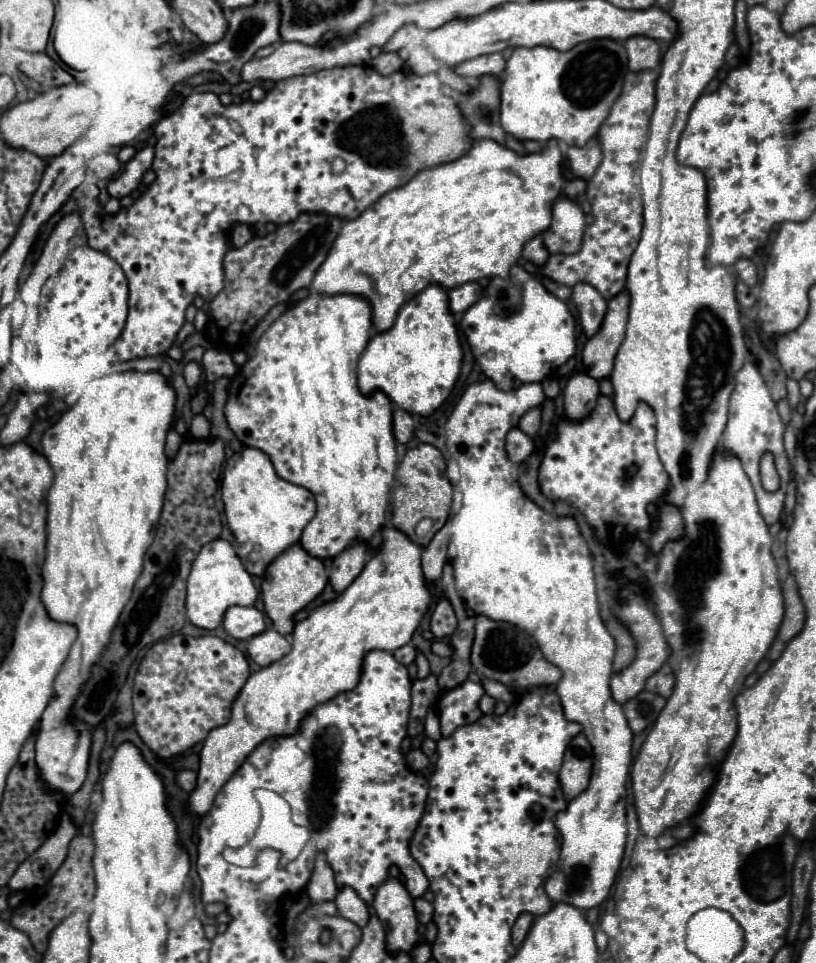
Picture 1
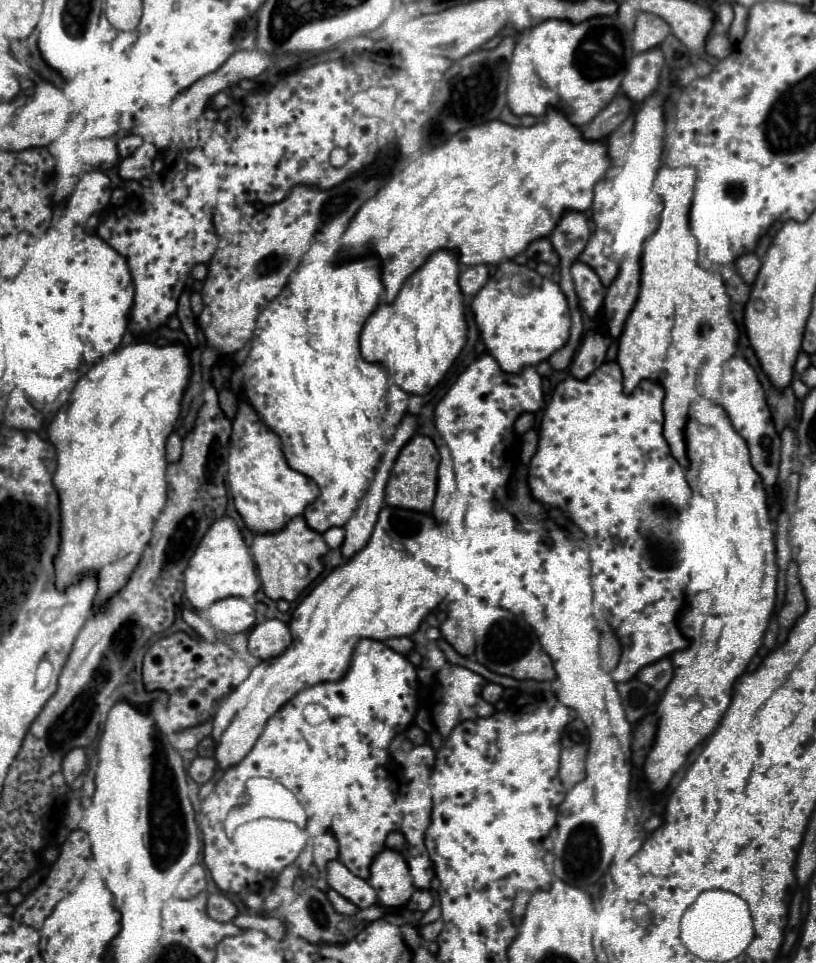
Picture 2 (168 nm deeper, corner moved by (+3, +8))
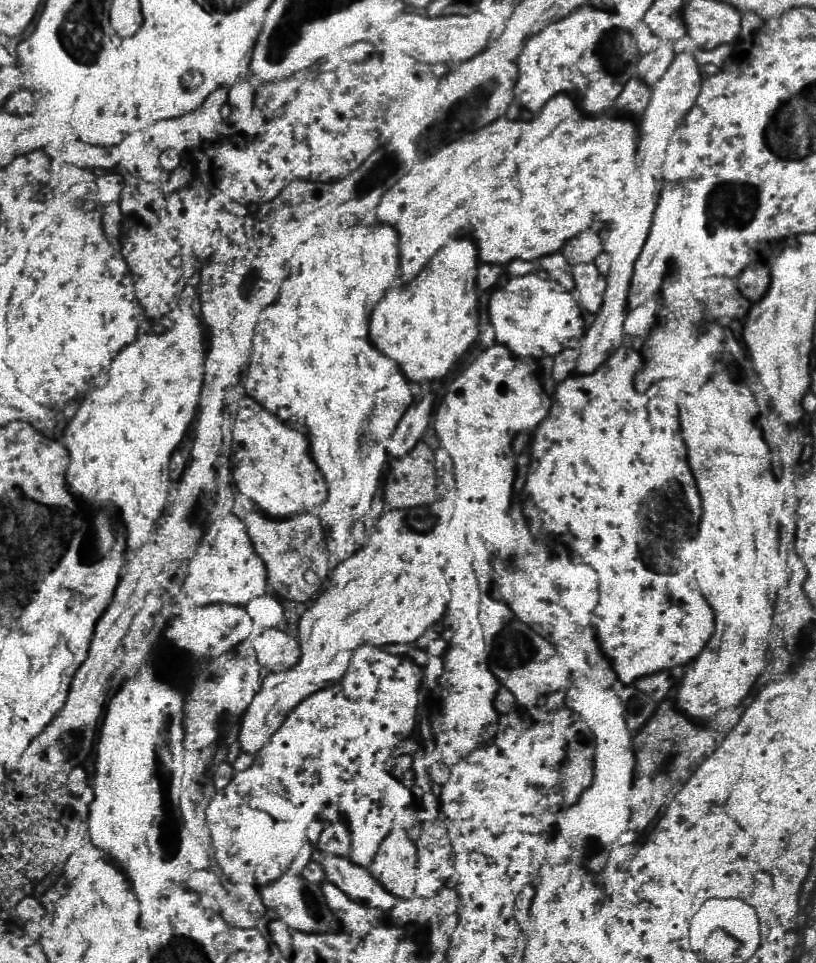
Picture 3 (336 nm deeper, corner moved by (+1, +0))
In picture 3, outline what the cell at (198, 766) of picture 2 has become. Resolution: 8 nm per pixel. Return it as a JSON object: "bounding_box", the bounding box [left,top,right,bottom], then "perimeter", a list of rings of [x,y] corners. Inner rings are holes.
{"bounding_box":[212,762,232,790],"perimeter":[[[224,762],[218,764],[216,770],[212,772],[212,786],[214,786],[214,790],[222,790],[228,784],[230,776],[232,776],[232,768],[228,764],[224,764]]]}

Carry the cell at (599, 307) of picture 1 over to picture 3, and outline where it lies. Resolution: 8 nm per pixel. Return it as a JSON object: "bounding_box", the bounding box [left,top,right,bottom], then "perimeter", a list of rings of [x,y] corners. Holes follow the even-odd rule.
{"bounding_box":[572,264,606,314],"perimeter":[[[578,264],[572,268],[572,294],[578,304],[596,314],[602,306],[602,292],[606,288],[606,278],[596,270],[594,264]]]}

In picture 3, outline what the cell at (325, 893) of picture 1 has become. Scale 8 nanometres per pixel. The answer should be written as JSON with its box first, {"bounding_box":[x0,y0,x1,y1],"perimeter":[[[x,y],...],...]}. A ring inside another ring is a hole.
{"bounding_box":[316,822,350,856],"perimeter":[[[344,822],[328,824],[316,846],[320,852],[330,856],[348,856],[350,854],[350,834]]]}

